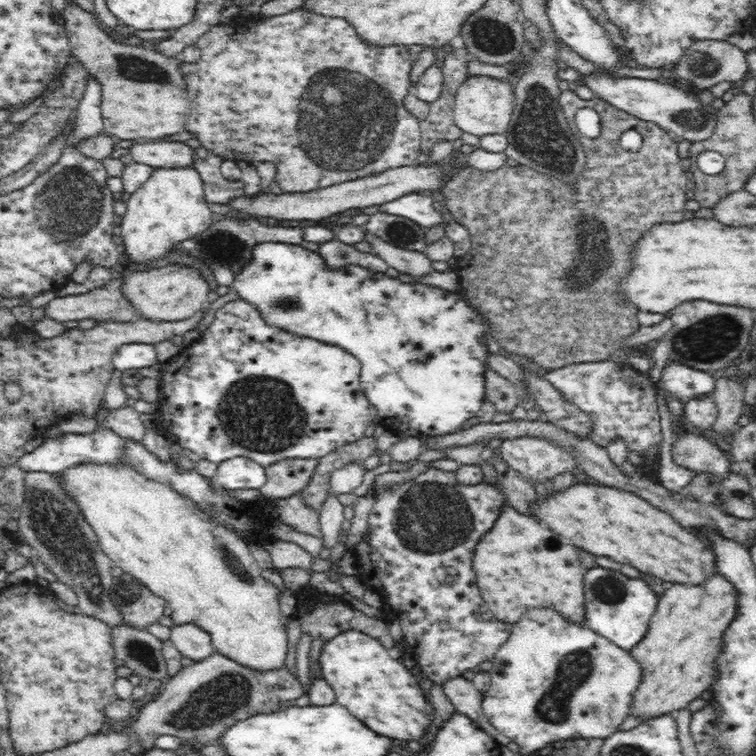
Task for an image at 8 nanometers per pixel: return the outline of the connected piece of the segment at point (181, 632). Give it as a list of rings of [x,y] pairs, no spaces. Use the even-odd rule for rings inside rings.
[[[190,623],[173,625],[169,638],[178,653],[193,663],[203,662],[216,652],[208,633]]]

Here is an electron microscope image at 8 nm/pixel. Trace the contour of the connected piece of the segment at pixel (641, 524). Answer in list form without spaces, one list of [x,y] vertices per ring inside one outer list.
[[[578,482],[560,490],[548,490],[547,496],[529,504],[529,514],[556,535],[580,548],[578,551],[608,556],[668,582],[698,584],[714,572],[715,552],[708,550],[702,540],[686,532],[670,514],[658,510],[630,491],[600,483]]]

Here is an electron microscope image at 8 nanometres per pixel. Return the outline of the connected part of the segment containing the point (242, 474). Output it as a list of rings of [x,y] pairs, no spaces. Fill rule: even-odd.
[[[236,455],[234,458],[219,462],[212,478],[228,490],[256,490],[264,484],[266,475],[261,464],[244,455]]]

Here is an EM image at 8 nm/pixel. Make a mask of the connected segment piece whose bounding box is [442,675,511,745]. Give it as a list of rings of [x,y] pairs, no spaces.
[[[461,675],[458,676],[458,678],[452,678],[452,680],[446,681],[446,684],[442,684],[442,687],[456,711],[460,711],[472,720],[475,720],[478,726],[500,745],[506,745],[511,741],[508,737],[500,734],[500,732],[488,722],[488,718],[484,716],[481,707],[483,693],[474,686],[471,677]]]

